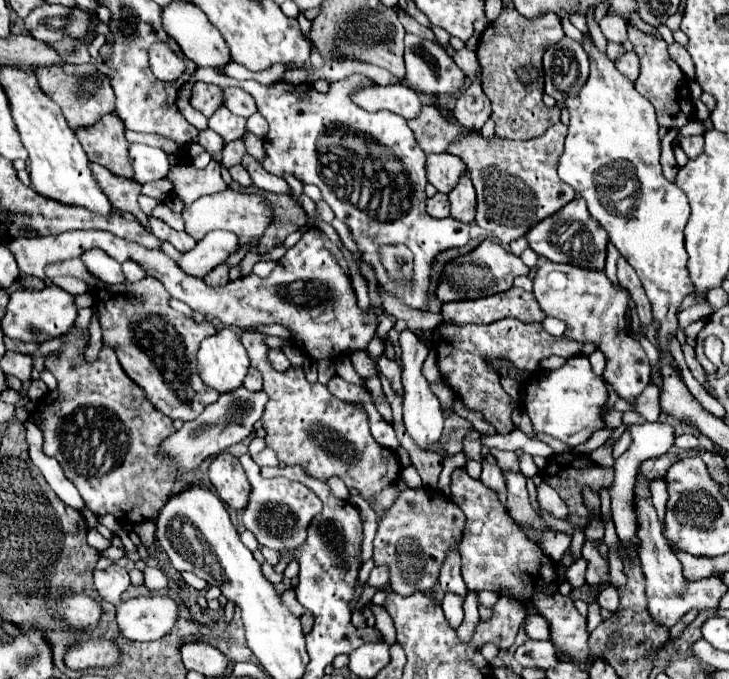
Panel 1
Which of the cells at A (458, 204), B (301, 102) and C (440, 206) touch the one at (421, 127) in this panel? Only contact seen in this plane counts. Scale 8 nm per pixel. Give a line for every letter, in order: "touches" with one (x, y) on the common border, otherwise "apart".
A: apart
B: touches (415, 138)
C: apart

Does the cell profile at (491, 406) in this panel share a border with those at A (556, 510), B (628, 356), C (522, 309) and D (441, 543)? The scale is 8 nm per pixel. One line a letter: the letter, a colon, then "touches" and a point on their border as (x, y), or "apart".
A: apart
B: touches (582, 341)
C: touches (491, 322)
D: apart

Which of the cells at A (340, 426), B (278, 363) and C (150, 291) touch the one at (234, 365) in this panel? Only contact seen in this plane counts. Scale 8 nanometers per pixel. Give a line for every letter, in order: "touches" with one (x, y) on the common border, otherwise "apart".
A: touches (246, 351)
B: apart
C: touches (196, 365)

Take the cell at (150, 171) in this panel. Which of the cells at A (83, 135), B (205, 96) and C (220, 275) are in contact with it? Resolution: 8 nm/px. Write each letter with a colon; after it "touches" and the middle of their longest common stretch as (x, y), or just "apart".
A: touches (130, 161)
B: apart
C: apart

